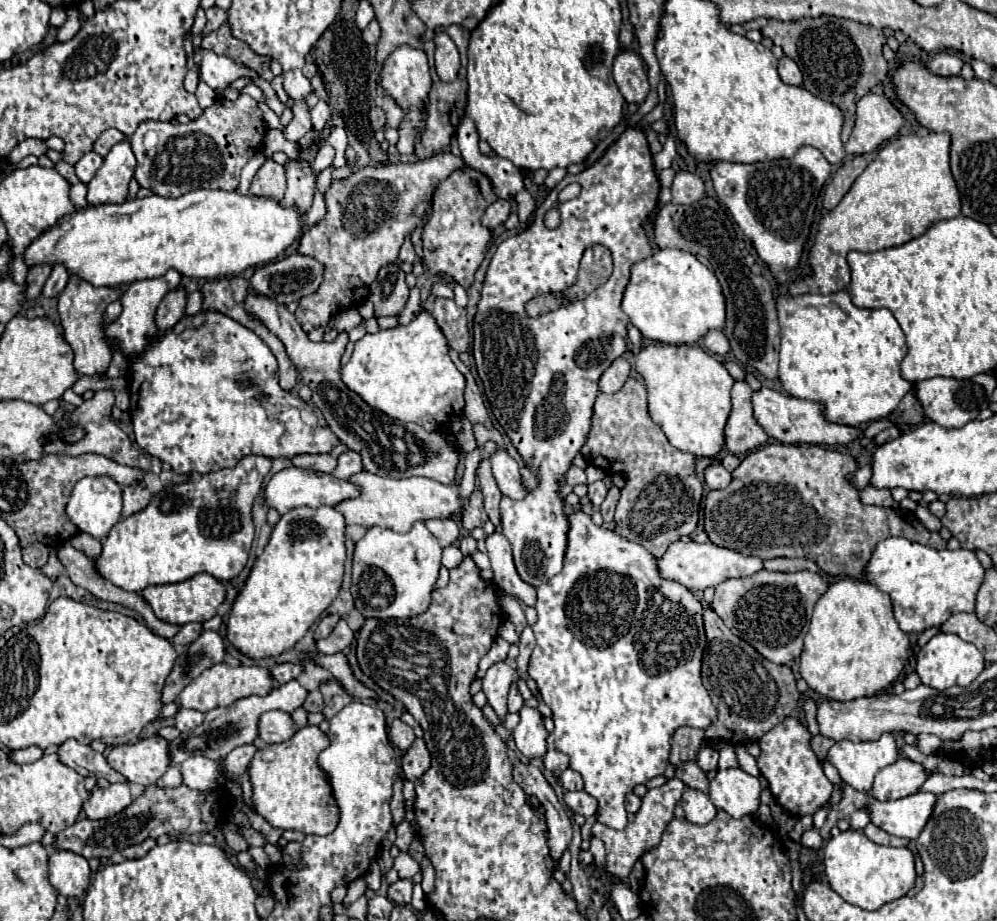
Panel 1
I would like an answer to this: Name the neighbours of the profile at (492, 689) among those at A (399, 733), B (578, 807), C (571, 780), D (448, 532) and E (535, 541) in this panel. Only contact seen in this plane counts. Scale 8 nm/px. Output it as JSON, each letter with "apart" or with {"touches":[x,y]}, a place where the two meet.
{"A":"apart","B":"apart","C":"apart","D":"apart","E":"apart"}

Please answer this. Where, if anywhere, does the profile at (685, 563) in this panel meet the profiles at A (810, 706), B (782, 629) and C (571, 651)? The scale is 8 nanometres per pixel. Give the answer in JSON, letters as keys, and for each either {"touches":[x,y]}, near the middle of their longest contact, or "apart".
{"A":"apart","B":{"touches":[738,577]},"C":{"touches":[670,579]}}

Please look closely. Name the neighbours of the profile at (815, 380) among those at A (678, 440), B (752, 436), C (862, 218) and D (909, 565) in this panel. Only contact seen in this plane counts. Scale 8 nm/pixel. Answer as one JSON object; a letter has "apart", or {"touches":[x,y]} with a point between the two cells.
{"A":"apart","B":"apart","C":{"touches":[814,293]},"D":"apart"}

